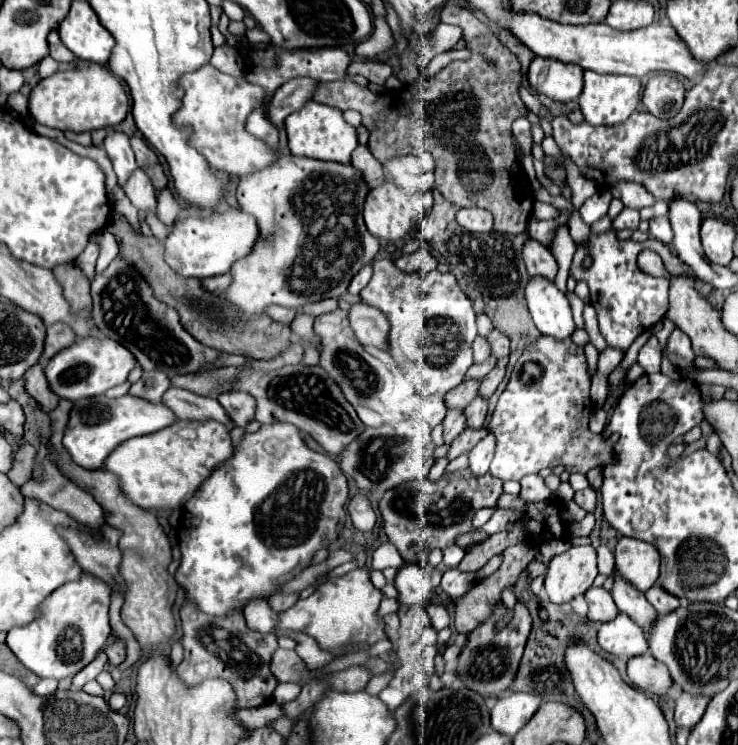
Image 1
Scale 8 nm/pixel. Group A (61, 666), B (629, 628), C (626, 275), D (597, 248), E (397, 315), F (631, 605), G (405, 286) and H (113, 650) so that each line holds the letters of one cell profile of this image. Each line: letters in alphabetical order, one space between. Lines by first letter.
A
B
C D
E G
F
H

